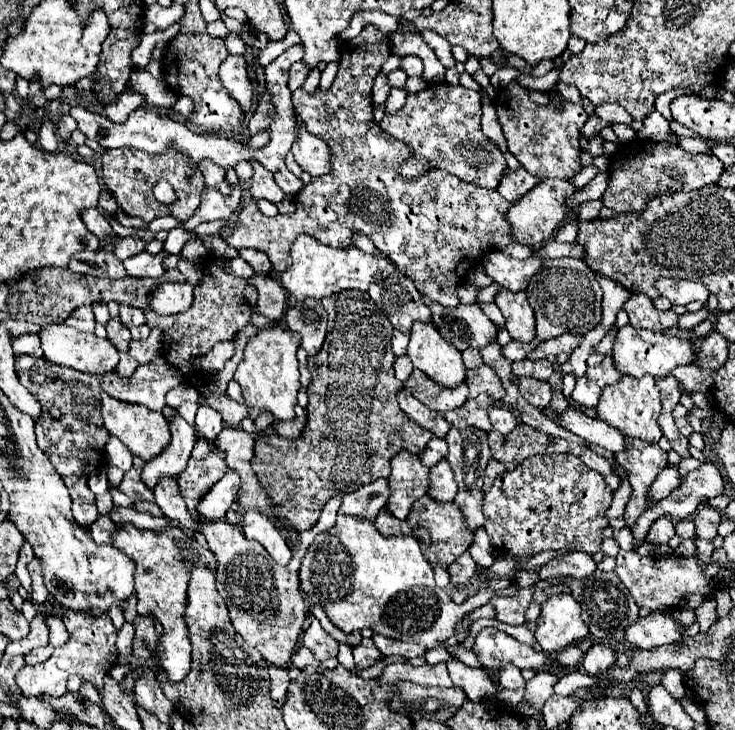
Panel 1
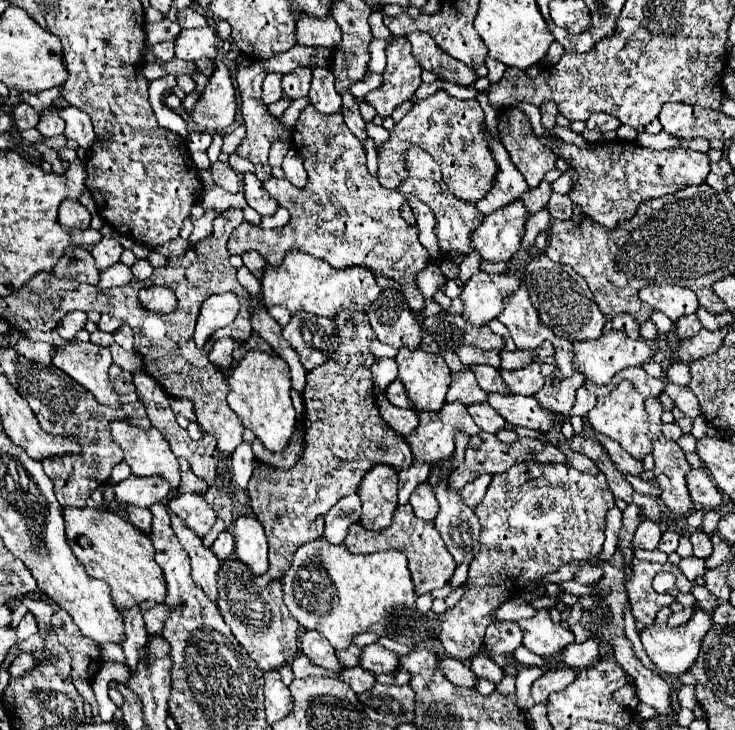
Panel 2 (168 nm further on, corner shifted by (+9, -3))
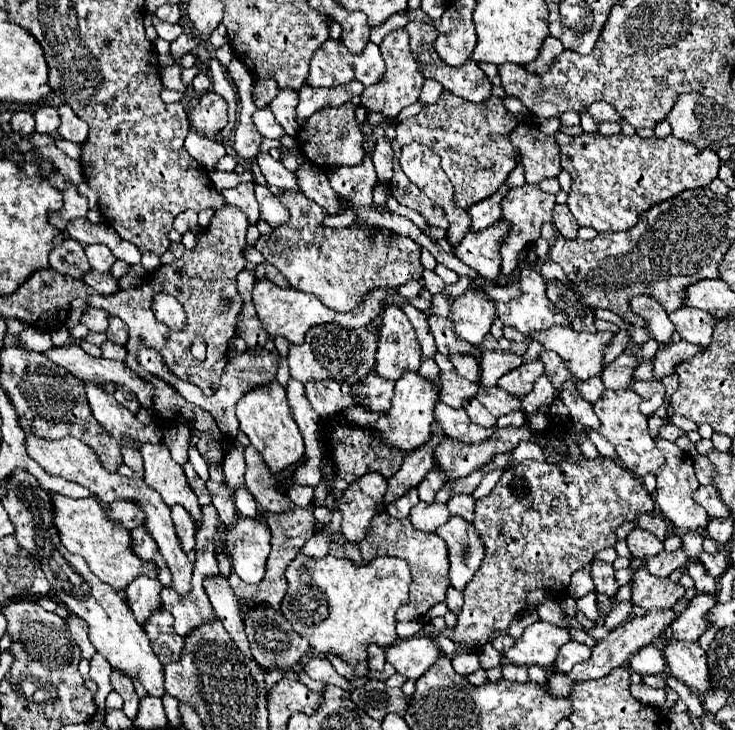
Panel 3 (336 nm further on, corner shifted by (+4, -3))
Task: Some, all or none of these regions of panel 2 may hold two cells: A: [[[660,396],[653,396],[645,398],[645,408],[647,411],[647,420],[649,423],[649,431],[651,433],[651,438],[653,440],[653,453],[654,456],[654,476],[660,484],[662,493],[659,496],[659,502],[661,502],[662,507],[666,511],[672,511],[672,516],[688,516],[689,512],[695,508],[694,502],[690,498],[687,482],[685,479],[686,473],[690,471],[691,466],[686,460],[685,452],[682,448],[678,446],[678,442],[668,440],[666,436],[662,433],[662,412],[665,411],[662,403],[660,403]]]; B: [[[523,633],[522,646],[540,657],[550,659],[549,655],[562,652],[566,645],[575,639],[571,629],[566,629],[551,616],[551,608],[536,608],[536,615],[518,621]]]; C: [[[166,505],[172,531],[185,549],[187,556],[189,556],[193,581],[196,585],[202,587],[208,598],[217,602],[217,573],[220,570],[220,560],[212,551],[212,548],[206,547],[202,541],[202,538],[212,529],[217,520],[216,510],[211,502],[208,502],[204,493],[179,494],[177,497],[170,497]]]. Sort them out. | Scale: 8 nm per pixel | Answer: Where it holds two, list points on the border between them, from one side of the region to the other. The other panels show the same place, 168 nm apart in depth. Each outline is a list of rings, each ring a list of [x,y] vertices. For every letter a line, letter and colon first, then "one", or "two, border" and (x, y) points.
A: one
B: one
C: two, border (168, 508), (185, 524), (202, 537)

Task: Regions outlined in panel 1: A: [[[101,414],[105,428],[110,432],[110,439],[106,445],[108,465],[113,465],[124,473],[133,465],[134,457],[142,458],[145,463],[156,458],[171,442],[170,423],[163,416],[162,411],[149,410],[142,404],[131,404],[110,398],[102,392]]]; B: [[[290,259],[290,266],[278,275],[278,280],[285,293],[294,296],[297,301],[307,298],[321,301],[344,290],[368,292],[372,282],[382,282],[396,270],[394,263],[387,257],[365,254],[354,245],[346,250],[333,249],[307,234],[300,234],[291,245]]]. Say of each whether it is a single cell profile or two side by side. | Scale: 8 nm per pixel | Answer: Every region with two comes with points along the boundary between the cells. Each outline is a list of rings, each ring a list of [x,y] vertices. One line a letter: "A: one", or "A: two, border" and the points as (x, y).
A: two, border (110, 435), (114, 435), (134, 456)
B: one

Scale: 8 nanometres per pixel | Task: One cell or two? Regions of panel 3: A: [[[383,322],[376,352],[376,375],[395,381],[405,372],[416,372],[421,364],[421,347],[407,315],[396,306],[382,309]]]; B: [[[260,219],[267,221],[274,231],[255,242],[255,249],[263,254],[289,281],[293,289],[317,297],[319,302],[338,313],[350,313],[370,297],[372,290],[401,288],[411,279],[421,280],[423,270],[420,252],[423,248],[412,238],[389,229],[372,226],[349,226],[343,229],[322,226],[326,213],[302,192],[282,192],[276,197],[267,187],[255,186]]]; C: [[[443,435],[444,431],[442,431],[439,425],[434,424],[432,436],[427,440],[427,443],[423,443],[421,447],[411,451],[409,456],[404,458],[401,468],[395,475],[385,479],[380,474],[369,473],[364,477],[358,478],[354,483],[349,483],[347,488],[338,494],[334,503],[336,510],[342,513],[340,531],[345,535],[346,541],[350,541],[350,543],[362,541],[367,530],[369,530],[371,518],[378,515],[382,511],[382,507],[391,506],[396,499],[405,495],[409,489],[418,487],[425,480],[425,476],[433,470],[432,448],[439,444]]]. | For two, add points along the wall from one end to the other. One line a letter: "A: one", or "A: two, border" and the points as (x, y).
A: one
B: two, border (280, 197), (280, 202), (287, 209), (289, 218), (274, 228)
C: two, border (387, 479), (386, 489), (380, 501), (381, 507)

